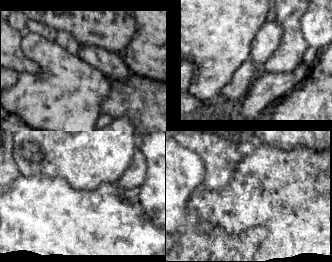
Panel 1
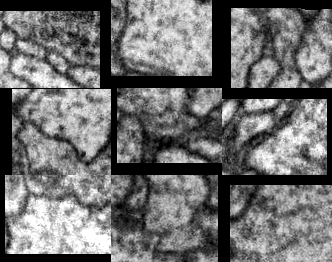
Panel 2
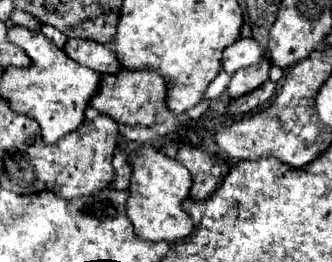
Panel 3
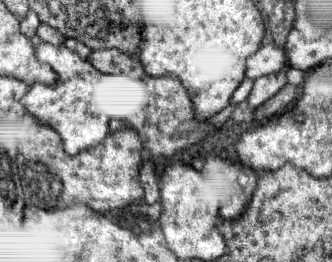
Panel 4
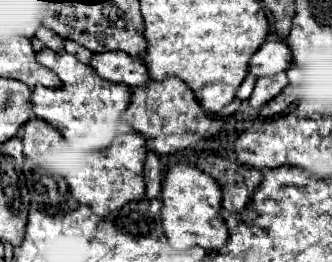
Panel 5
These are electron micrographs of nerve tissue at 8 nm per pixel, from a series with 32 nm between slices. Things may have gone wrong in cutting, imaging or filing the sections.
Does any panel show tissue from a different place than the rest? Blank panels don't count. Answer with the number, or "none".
none

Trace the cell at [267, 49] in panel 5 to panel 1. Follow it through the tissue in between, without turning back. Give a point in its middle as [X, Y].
[267, 41]

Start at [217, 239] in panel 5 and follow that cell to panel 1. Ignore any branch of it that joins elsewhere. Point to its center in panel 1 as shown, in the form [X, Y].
[173, 173]

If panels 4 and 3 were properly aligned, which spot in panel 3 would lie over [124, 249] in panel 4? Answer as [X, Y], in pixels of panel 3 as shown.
[89, 238]

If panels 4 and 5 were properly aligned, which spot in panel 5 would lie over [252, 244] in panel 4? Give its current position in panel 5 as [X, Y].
[252, 235]

